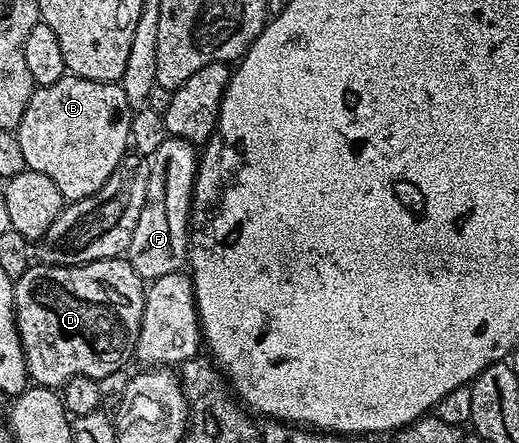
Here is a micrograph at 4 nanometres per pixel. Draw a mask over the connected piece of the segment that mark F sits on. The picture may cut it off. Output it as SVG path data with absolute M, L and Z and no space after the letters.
M168 135L161 147L149 157L149 187L145 187L145 207L141 207L141 219L133 227L133 239L125 254L131 262L133 271L150 283L161 279L161 275L178 273L184 268L189 257L189 222L193 208L193 190L195 188L195 170L197 168L197 149L191 142Z

